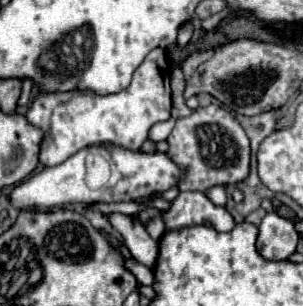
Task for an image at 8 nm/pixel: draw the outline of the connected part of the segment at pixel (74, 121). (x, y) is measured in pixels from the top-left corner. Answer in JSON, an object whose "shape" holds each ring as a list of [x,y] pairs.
{"shape":[[[162,48],[152,50],[136,68],[130,86],[118,94],[94,96],[78,90],[66,94],[38,94],[28,108],[26,120],[44,132],[40,142],[40,164],[56,166],[86,146],[114,144],[126,150],[138,150],[156,122],[170,118],[170,70]]]}

